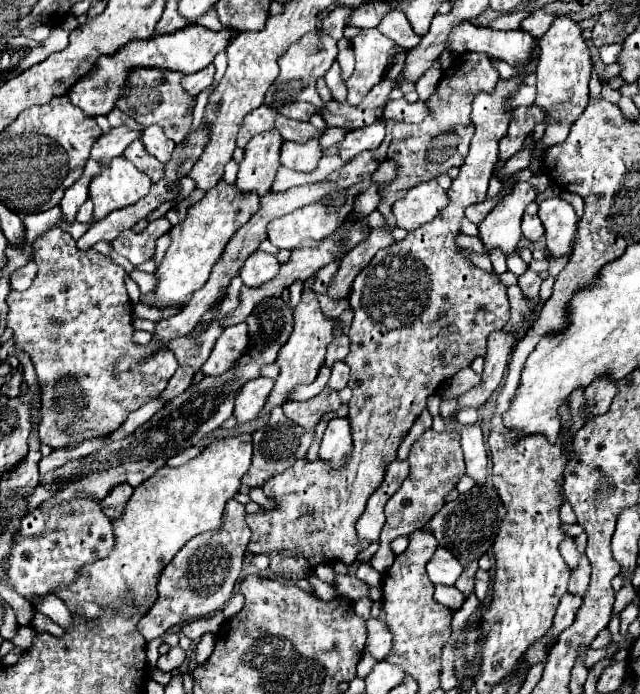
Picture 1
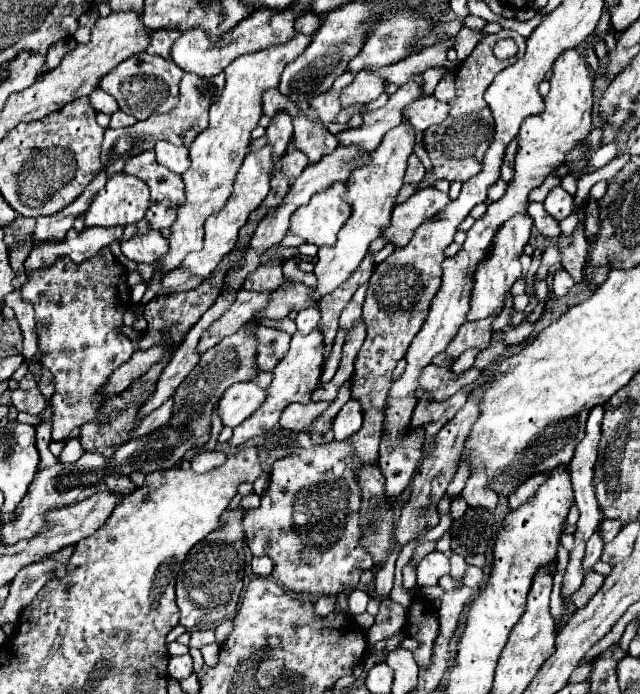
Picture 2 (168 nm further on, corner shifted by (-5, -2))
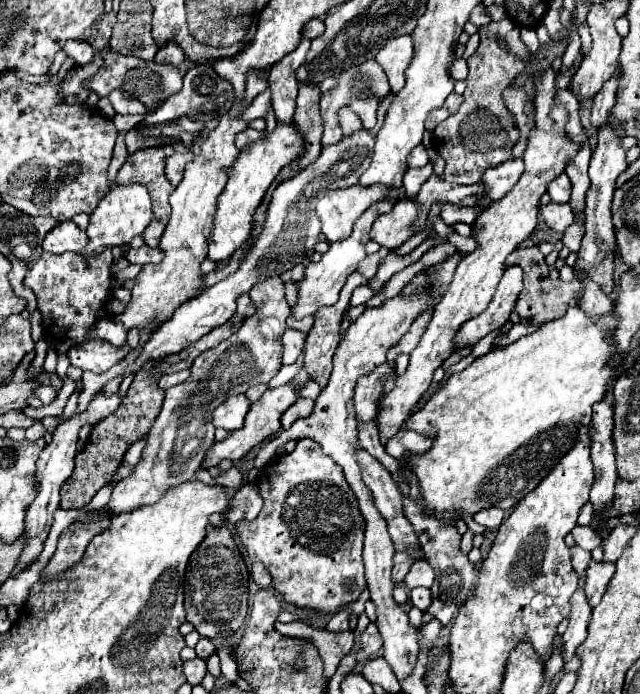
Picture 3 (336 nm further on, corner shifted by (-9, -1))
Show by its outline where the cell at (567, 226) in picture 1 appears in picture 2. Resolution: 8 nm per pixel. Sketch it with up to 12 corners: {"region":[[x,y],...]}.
{"region":[[556,186],[548,192],[544,208],[556,220],[572,214],[574,198]]}

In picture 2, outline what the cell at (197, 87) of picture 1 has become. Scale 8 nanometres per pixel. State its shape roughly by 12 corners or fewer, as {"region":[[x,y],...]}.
{"region":[[184,74],[180,100],[128,128],[108,128],[110,176],[158,140],[190,144],[206,128],[224,76]]}

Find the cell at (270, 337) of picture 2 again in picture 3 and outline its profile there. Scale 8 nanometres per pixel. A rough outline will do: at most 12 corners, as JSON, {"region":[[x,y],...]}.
{"region":[[286,329],[282,363],[296,363],[304,349],[304,333]]}

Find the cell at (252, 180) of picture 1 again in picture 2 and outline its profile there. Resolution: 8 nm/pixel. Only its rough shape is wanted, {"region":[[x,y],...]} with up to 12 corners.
{"region":[[280,112],[266,128],[274,162],[292,138],[292,116]]}

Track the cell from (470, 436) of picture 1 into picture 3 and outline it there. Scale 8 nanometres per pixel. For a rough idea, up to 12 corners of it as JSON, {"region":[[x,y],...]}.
{"region":[[500,507],[480,509],[474,521],[496,529],[504,521]]}

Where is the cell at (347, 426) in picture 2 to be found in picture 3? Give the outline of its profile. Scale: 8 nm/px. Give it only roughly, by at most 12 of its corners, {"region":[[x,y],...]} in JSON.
{"region":[[380,365],[356,383],[354,413],[358,421],[376,419],[382,377],[394,373]]}

